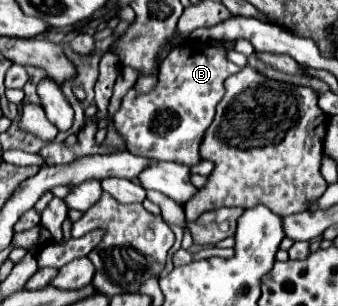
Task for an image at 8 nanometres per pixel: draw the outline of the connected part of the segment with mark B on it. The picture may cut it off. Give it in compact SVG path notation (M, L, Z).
M186 40L184 46L172 50L160 66L160 82L156 90L150 94L130 90L112 118L128 152L154 160L196 166L202 160L200 144L214 120L216 106L224 96L224 80L238 70L240 66L226 60L222 48L214 48L208 42Z

